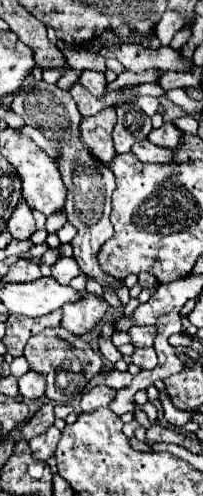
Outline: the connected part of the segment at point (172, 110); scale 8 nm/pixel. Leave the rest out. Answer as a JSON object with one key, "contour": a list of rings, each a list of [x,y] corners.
{"contour":[[[162,96],[159,98],[160,104],[164,107],[165,112],[163,116],[164,122],[171,122],[175,120],[175,118],[181,118],[181,116],[187,116],[187,112],[181,108],[181,106],[177,106],[171,101],[169,101],[166,97]]]}

